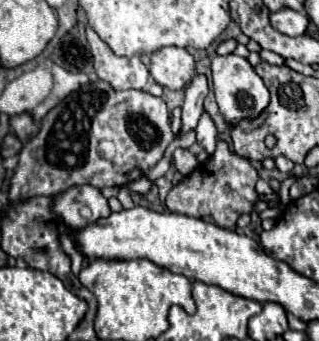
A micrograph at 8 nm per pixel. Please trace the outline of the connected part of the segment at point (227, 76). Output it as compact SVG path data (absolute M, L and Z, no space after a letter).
M217 55L211 61L211 73L213 73L213 91L215 91L215 101L219 105L219 111L225 119L227 129L237 125L241 119L255 119L261 115L261 111L269 105L269 89L261 81L261 77L253 71L249 61L239 55Z

